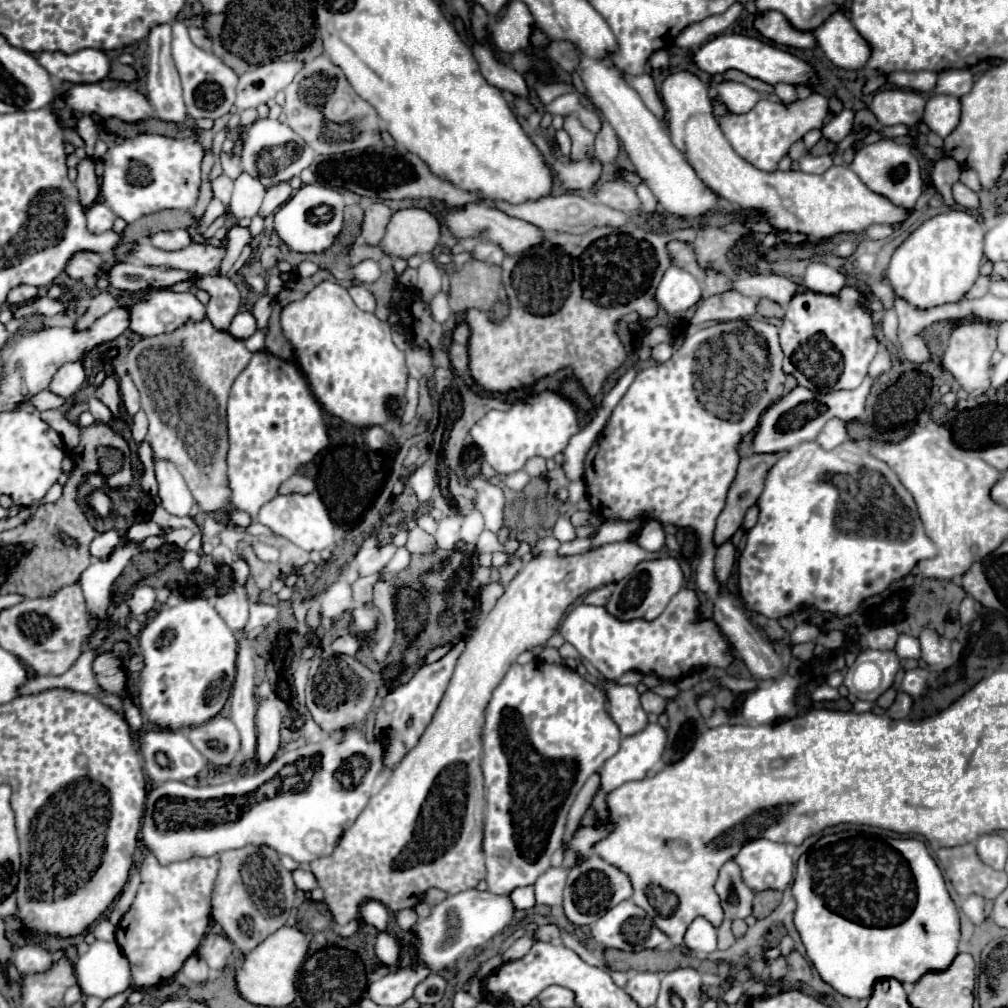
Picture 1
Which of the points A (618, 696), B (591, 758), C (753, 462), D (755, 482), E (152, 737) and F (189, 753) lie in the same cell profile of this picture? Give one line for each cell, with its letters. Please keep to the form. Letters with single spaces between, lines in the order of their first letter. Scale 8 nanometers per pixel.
A
B
C D
E F

